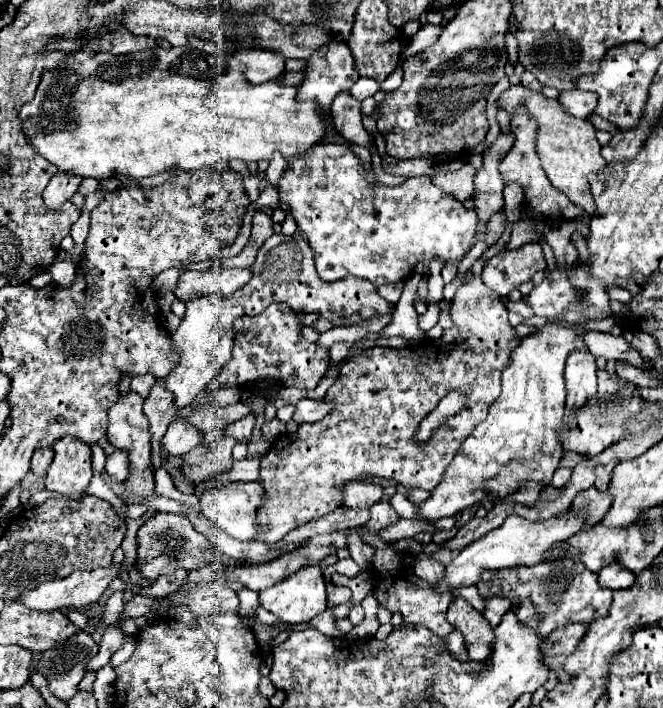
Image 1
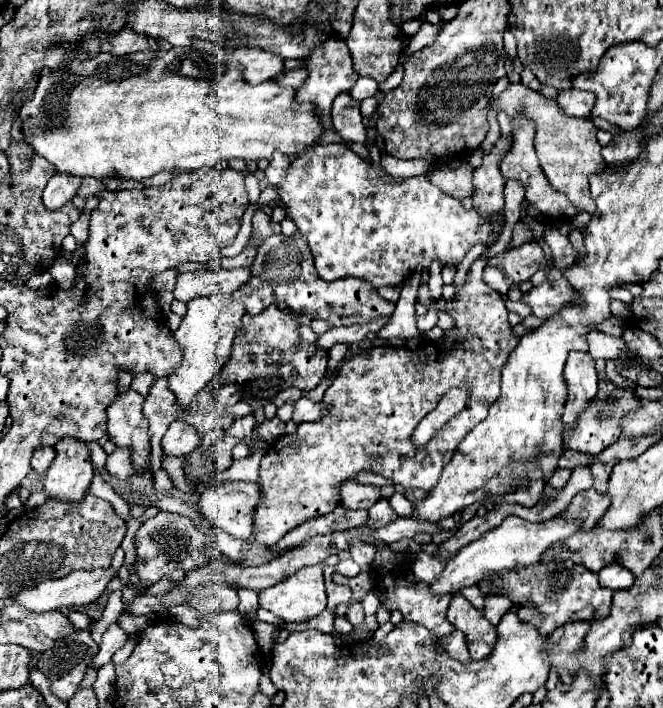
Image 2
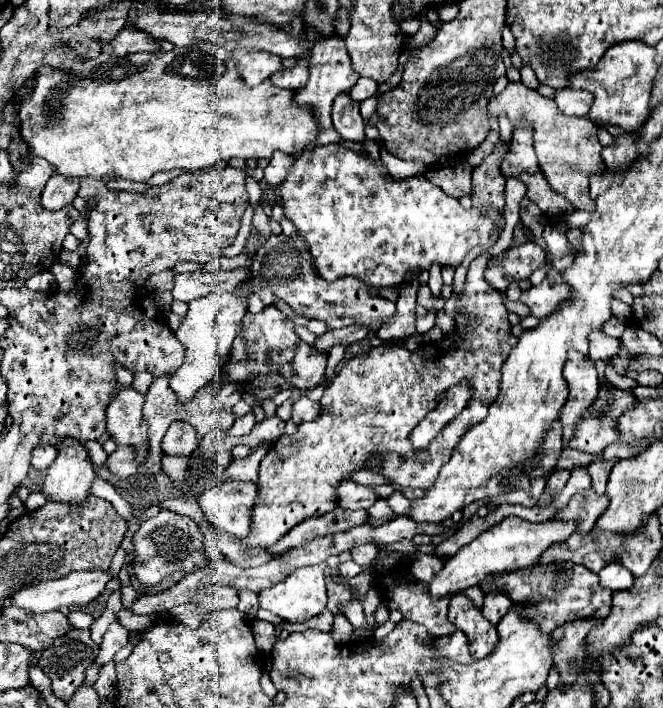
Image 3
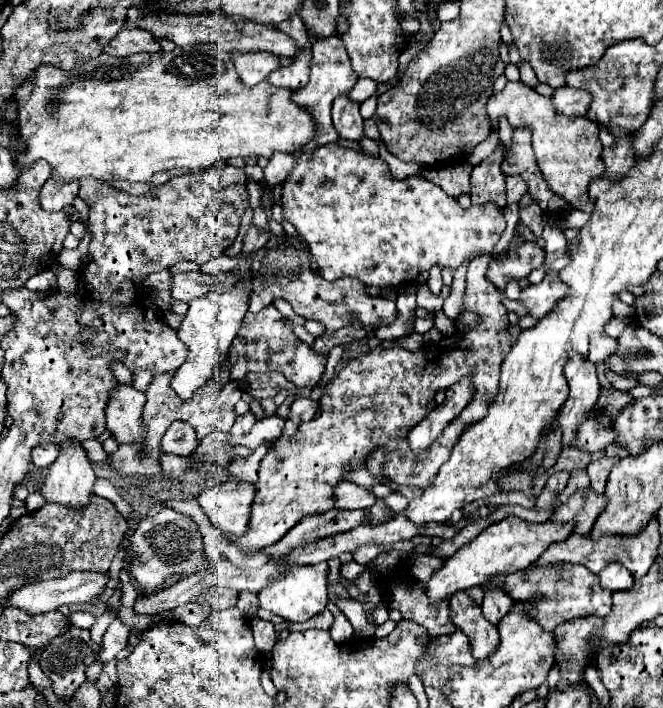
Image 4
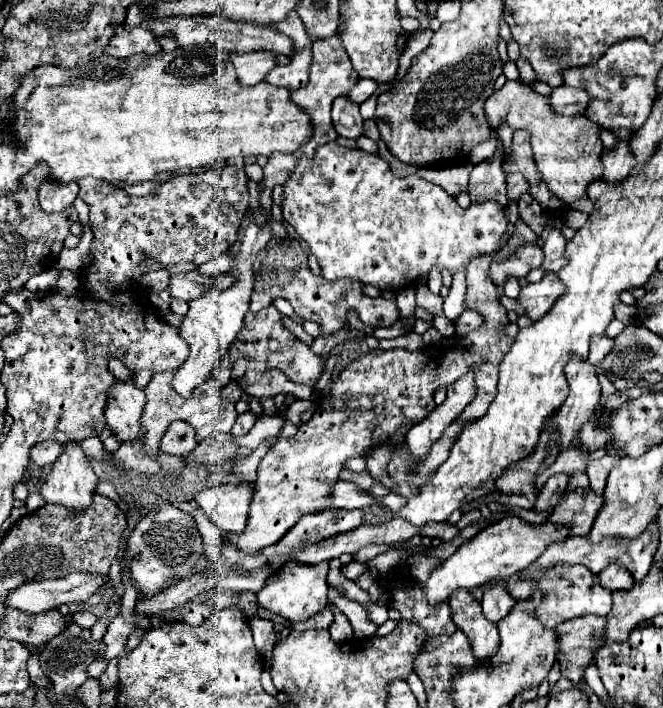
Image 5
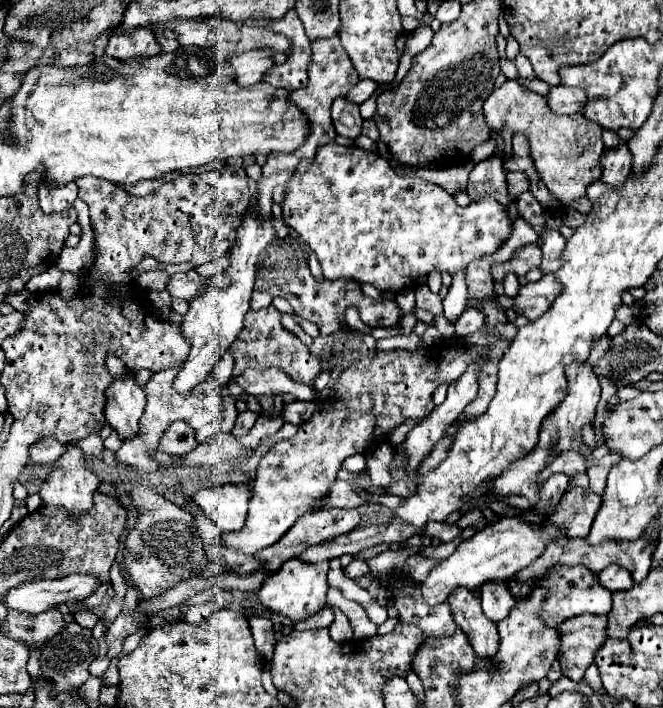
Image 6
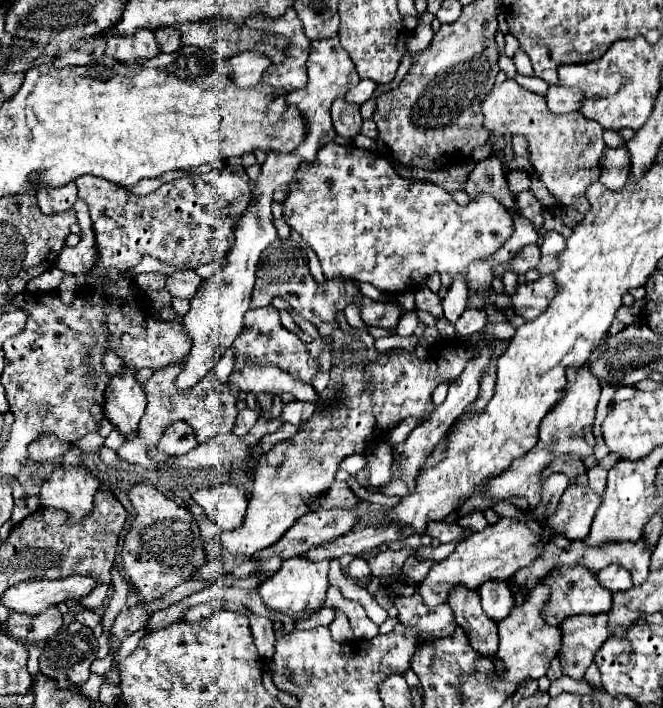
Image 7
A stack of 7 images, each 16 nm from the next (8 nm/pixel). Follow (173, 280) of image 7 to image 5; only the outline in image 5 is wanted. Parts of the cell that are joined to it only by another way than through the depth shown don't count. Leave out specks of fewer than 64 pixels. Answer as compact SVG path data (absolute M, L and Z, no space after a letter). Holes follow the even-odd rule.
M192 270L192 272L186 272L186 274L174 274L170 278L168 292L174 298L180 298L180 300L190 302L192 298L200 296L210 284L212 284L212 278L200 276L196 270Z

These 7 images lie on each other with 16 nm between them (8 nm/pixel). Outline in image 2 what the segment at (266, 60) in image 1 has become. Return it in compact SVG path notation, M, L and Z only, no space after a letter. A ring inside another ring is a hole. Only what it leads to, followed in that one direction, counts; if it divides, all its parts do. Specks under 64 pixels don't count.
M252 50L244 56L240 62L240 72L246 80L246 84L260 84L264 80L270 80L274 74L282 70L282 56L264 52L264 50Z

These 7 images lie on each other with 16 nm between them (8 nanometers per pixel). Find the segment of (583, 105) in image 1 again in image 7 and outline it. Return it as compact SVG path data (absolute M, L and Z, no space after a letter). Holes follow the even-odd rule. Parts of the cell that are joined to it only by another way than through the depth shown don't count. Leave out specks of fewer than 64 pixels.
M550 86L548 92L544 94L548 108L554 114L564 114L564 112L574 112L580 108L580 92L576 88L562 88L562 86Z

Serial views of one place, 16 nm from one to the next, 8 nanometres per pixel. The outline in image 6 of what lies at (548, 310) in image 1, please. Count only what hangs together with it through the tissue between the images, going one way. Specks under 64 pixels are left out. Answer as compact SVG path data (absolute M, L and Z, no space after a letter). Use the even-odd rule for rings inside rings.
M554 274L542 276L538 282L528 282L518 288L518 294L512 298L514 306L520 308L520 314L524 314L528 320L536 320L546 308L550 306L552 298L560 292L560 284L556 282Z

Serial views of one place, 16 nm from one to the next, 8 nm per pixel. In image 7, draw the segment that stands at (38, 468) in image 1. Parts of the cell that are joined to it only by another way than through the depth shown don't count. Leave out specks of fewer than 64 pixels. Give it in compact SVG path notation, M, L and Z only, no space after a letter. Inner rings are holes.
M42 434L32 444L28 444L28 452L34 462L56 460L56 456L68 452L68 448L72 448L72 444L66 440L60 440L54 434Z

